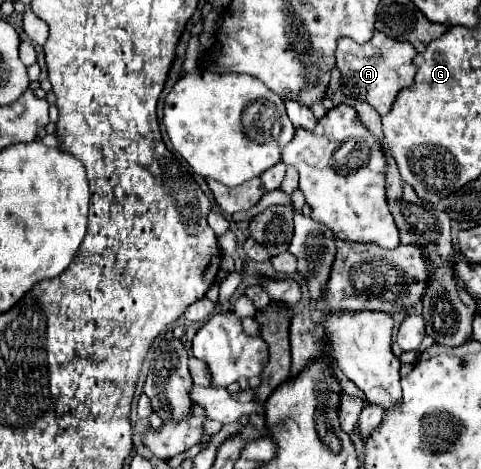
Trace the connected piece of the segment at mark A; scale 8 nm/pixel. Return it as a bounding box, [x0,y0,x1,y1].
[335,31,415,115]

